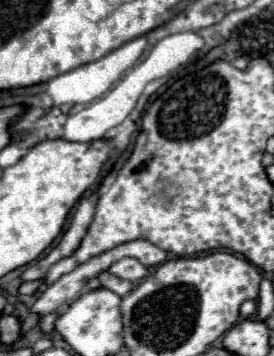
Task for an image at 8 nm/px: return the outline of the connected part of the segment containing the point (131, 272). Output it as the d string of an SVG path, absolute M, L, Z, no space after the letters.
M121 259L121 261L117 261L117 263L113 263L109 267L109 273L117 275L121 279L127 279L127 281L137 283L137 281L141 281L141 279L147 277L149 269L143 267L137 259Z

